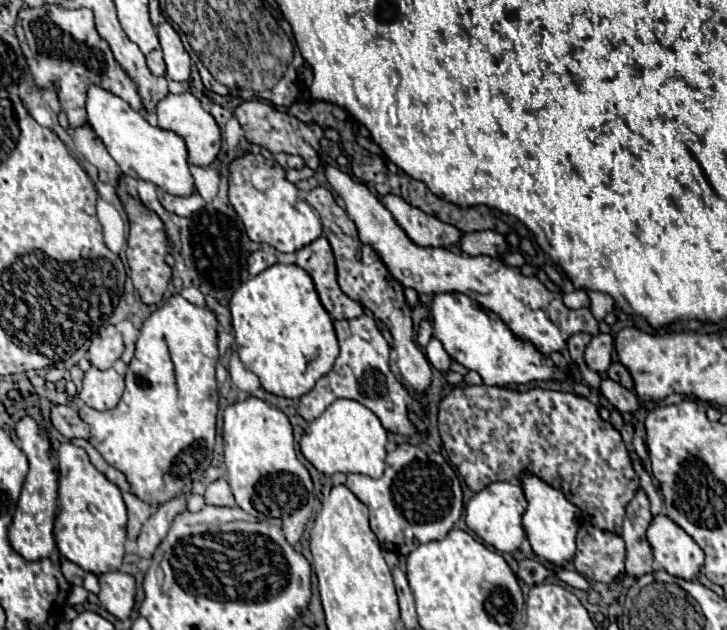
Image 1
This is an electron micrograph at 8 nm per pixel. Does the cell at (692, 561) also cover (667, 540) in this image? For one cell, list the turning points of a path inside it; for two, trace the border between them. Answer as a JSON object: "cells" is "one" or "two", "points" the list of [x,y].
{"cells":"one","points":[[691,562]]}

